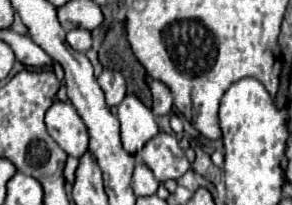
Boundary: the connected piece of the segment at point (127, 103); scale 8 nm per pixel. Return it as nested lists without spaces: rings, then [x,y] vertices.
[[[127,95],[119,107],[117,117],[121,121],[121,141],[129,155],[137,155],[149,139],[153,139],[159,129],[151,109],[147,109],[135,95]]]

